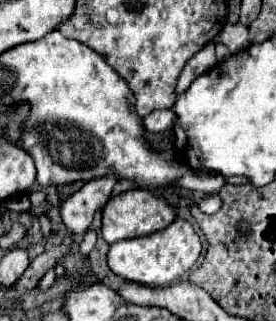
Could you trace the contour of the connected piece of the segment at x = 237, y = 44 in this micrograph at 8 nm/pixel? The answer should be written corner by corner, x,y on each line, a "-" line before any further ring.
228,21
224,25
224,29
220,31
220,35
216,37
216,41
226,45
232,53
244,51
250,45
250,41
248,41
248,27
244,23
240,23
240,21
238,23
230,23

